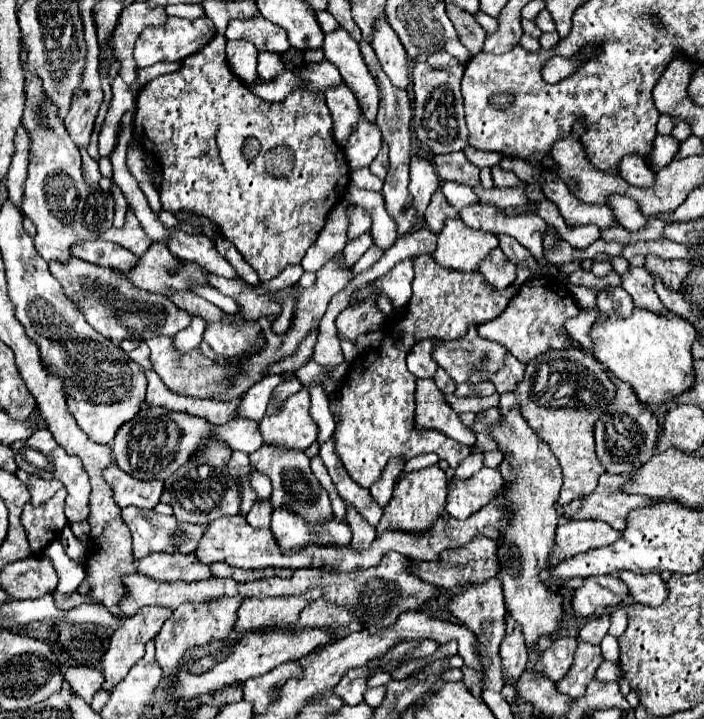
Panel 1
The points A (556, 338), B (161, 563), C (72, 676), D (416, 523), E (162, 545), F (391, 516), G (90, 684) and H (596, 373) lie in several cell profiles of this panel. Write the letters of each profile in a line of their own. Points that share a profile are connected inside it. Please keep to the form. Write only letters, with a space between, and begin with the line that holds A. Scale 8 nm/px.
A
B
C G
D F
E
H

